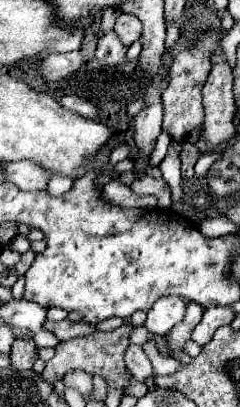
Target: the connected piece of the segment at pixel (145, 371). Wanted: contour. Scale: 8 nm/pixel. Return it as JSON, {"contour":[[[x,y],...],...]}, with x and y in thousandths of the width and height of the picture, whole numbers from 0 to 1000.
{"contour":[[[546,845],[546,850],[529,855],[529,865],[521,865],[521,894],[529,894],[529,904],[554,914],[554,929],[579,934],[579,939],[604,939],[613,929],[646,929],[629,885],[613,880],[613,870],[596,865],[588,850]]]}

